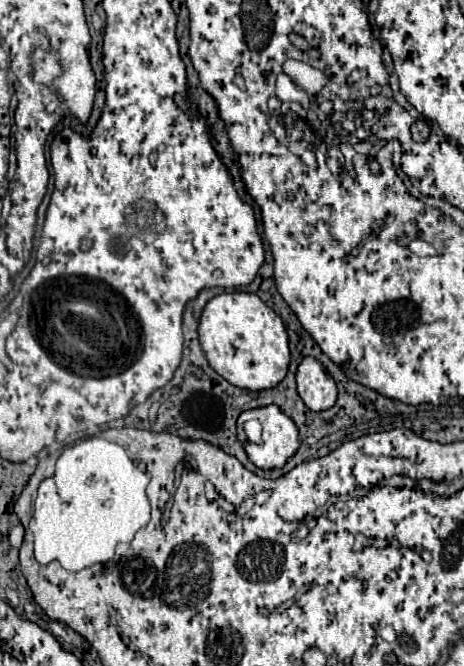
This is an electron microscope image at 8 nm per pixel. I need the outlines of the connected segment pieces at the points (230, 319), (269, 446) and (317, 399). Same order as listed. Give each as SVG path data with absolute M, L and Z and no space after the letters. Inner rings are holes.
M231 292L215 296L201 314L199 340L211 368L229 384L259 392L275 388L289 368L289 340L283 320L255 294Z
M265 406L257 410L247 410L237 420L239 440L249 456L249 460L261 470L283 468L285 462L299 448L299 432L289 416L285 416L277 406ZM251 418L257 418L263 426L263 442L253 444L247 440L243 424Z
M305 358L299 364L297 390L305 406L313 412L329 410L337 402L337 386L315 358Z

